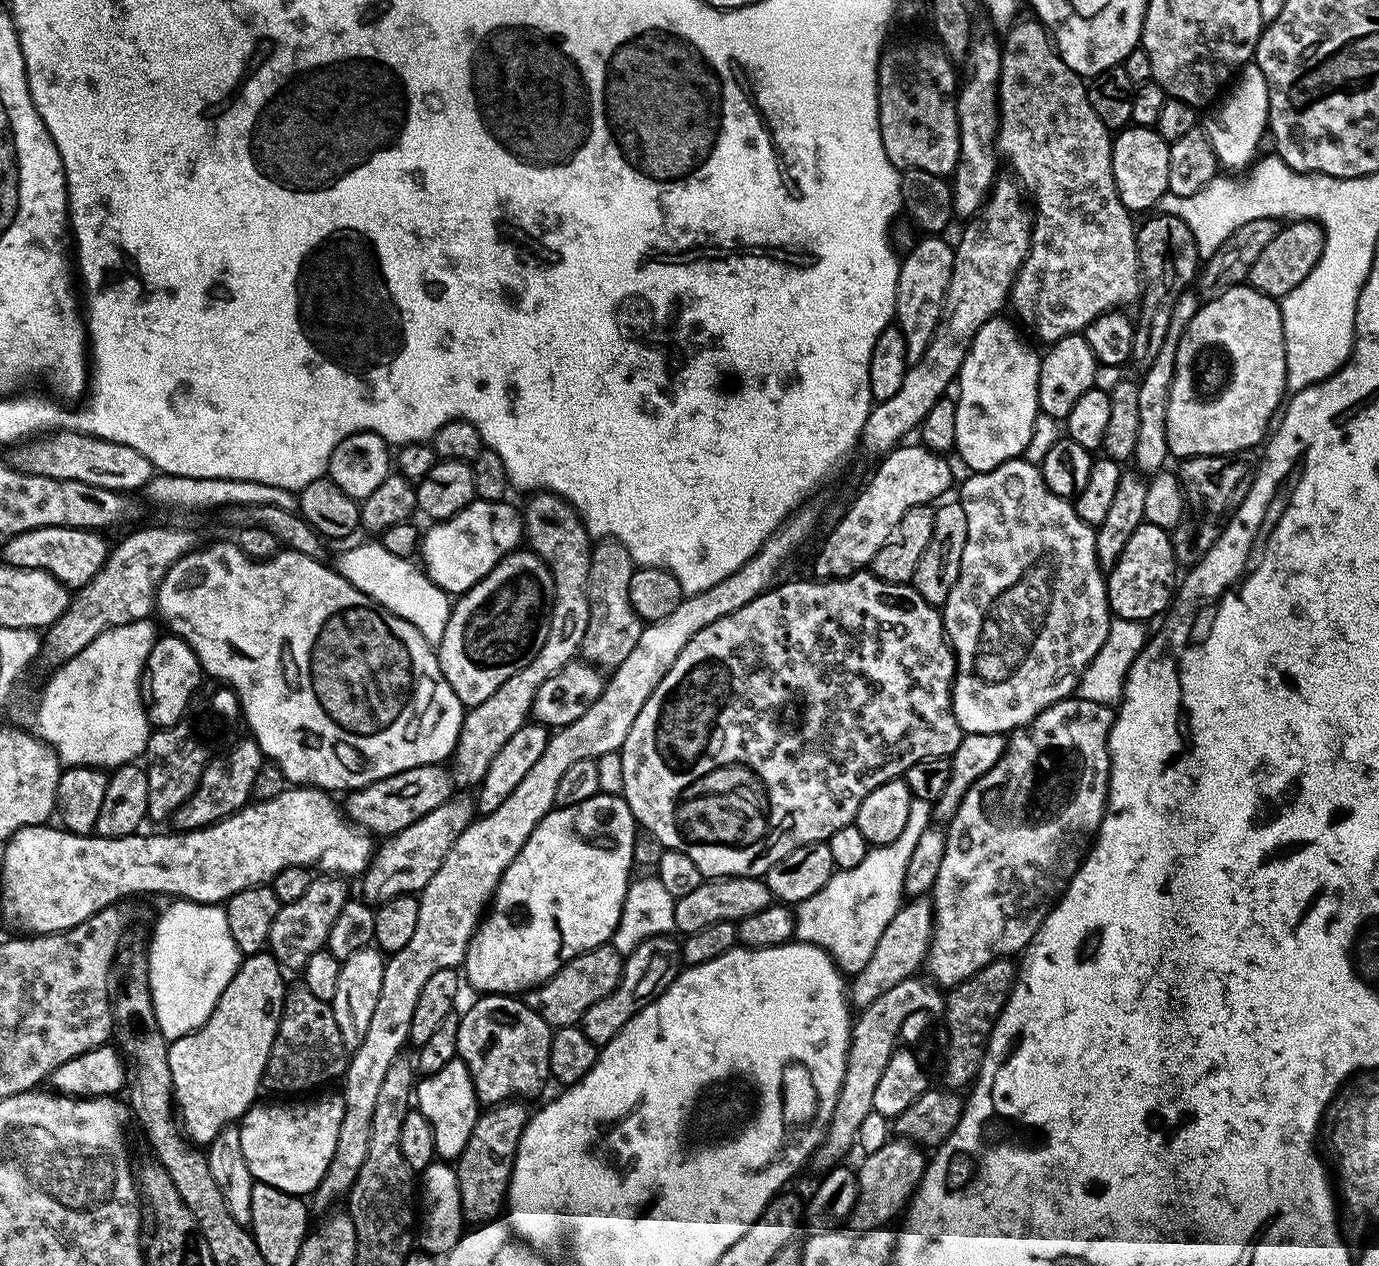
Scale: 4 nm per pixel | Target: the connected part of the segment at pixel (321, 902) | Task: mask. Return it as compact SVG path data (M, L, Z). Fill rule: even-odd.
M320 874L310 882L306 894L289 904L281 904L274 918L274 926L270 926L270 934L266 945L267 951L285 970L303 970L306 962L310 962L310 954L318 954L327 945L330 938L330 926L346 906L350 892L345 881L336 874Z

